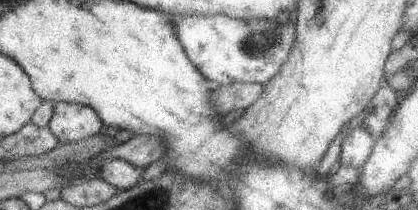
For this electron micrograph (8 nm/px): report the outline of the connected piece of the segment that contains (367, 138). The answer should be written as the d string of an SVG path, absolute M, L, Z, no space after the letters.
M362 126L352 129L342 139L337 161L342 167L359 167L370 154L375 138Z

